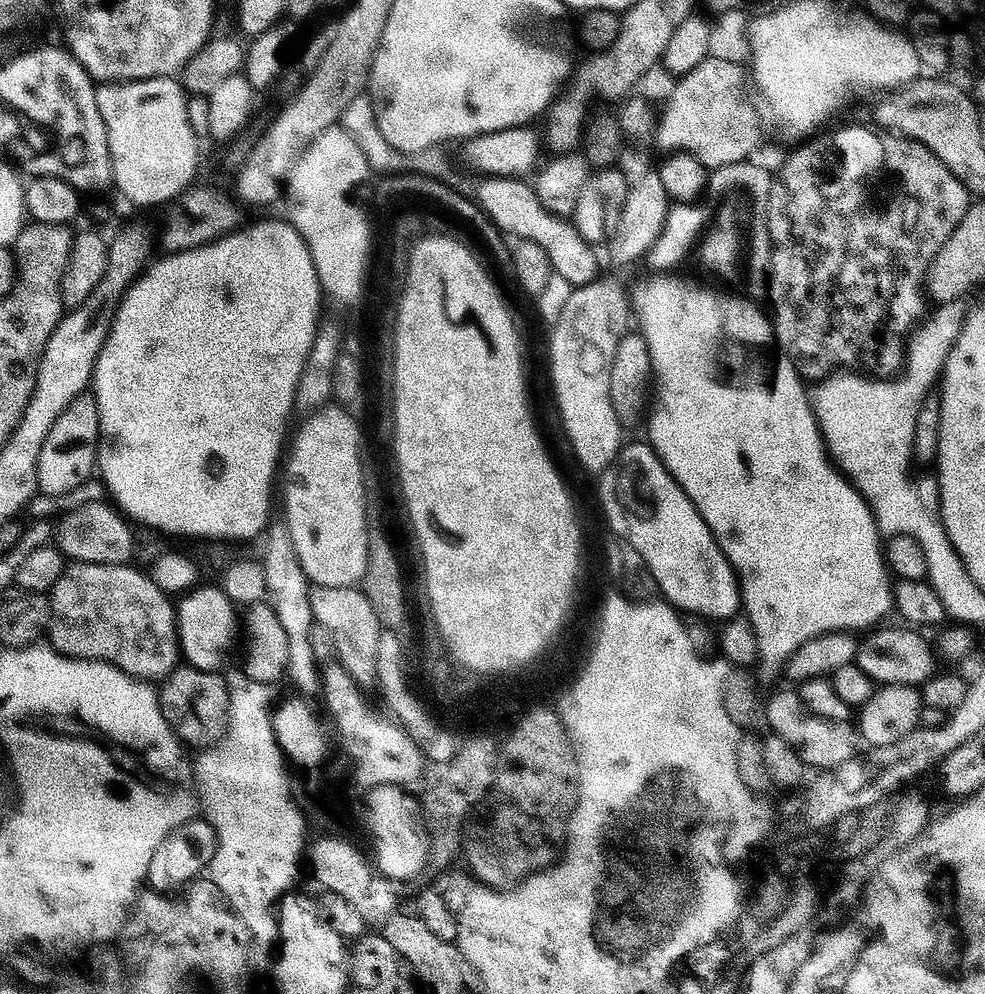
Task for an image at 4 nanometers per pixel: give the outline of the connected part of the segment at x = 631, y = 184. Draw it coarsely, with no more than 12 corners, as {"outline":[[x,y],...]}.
{"outline":[[638,146],[618,170],[628,192],[608,252],[622,268],[647,257],[670,209],[660,173]]}

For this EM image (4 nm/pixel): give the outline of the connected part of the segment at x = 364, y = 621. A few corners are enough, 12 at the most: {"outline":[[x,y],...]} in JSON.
{"outline":[[313,585],[315,623],[339,665],[377,685],[384,627],[365,593]]}

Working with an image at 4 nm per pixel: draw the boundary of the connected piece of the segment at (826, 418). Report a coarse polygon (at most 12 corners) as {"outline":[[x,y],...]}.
{"outline":[[911,333],[902,374],[825,375],[810,392],[832,463],[892,534],[919,410],[940,378]]}

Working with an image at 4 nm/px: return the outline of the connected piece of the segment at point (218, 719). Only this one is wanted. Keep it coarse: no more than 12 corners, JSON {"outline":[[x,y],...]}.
{"outline":[[177,667],[158,695],[181,744],[222,742],[230,690],[221,673]]}

